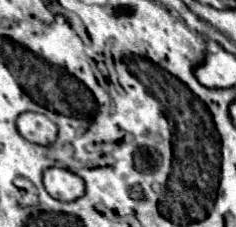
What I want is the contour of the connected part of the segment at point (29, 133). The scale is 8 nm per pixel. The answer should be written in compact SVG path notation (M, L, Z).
M24 112L16 120L18 132L32 144L52 144L56 140L56 124L38 112Z

